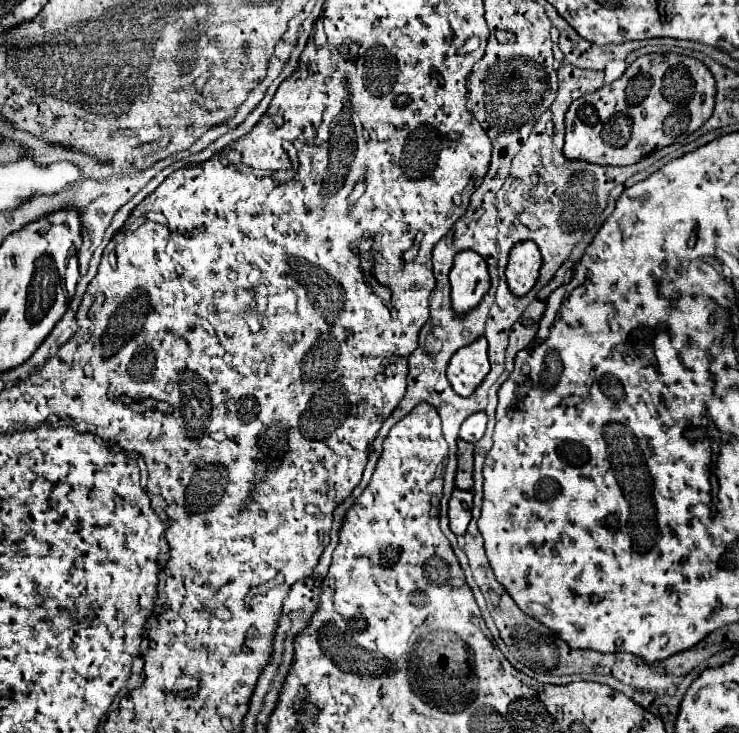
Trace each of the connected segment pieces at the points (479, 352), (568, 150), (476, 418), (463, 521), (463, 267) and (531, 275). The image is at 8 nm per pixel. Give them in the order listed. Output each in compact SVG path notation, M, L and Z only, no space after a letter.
M479 338L473 344L457 350L447 368L447 380L451 388L463 398L471 396L487 374L489 374L489 360L485 338Z
M647 54L647 56L641 56L641 58L637 58L625 70L625 74L619 80L615 80L613 84L603 86L597 92L591 92L591 94L581 96L579 100L575 100L569 106L569 110L565 114L565 146L563 146L563 156L567 160L581 160L581 162L603 164L603 166L629 166L629 164L635 164L641 158L645 158L647 154L651 154L653 150L661 150L665 146L671 146L671 144L677 144L677 142L679 144L685 142L687 136L691 136L695 130L699 130L709 120L709 116L713 112L713 104L715 104L715 80L713 80L711 72L707 70L707 66L703 66L699 60L689 58L689 56L681 56L681 54Z
M477 412L461 424L461 438L465 442L479 442L485 434L485 426L487 426L487 414Z
M453 490L449 500L449 520L451 520L451 530L455 536L465 534L471 520L471 508L473 508L473 492Z
M463 250L455 256L453 268L449 272L449 282L451 282L451 308L459 316L475 308L491 286L487 264L473 250Z
M523 242L513 248L507 264L507 284L515 296L525 296L537 282L541 268L541 252L533 242Z

